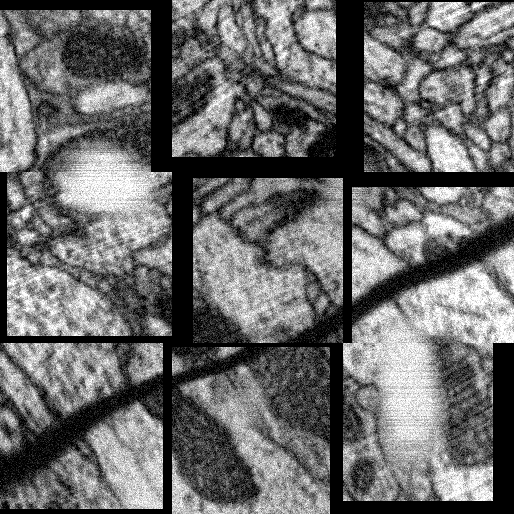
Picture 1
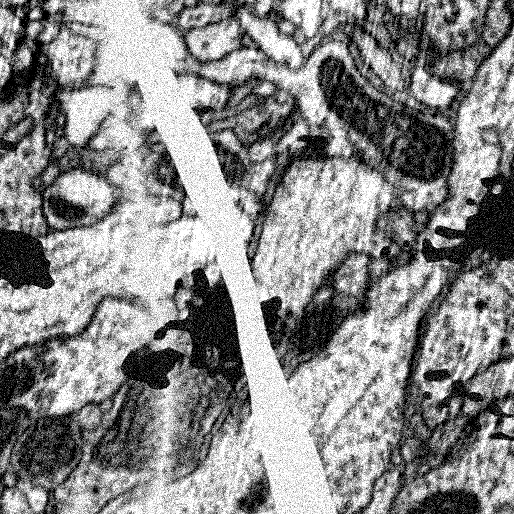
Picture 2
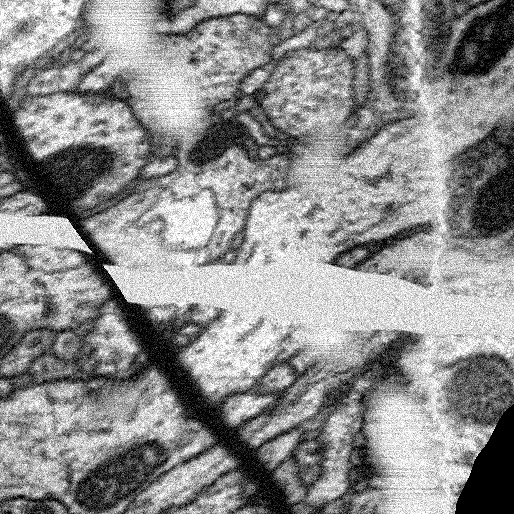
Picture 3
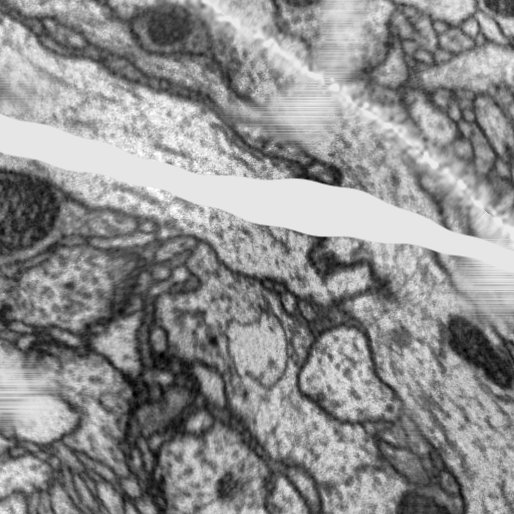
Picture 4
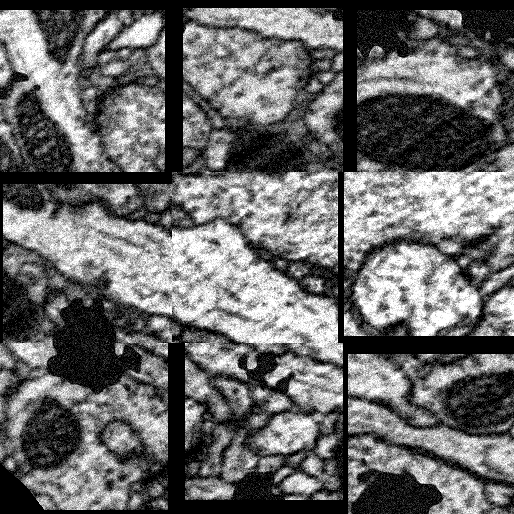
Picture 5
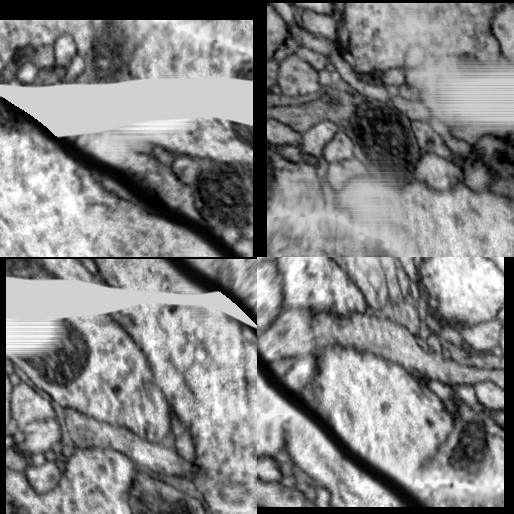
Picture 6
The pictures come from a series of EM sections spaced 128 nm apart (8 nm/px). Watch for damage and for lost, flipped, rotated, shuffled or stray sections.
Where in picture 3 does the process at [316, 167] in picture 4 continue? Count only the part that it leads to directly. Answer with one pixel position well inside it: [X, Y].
[277, 380]

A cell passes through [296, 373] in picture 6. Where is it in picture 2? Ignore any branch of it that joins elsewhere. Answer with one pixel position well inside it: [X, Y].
[381, 62]

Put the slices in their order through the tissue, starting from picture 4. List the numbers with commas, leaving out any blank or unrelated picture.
4, 3, 5, 1, 2, 6

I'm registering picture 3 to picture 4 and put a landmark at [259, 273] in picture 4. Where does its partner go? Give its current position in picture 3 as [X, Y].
[247, 234]

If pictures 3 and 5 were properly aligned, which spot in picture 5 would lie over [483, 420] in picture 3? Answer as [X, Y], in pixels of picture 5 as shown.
[65, 469]

